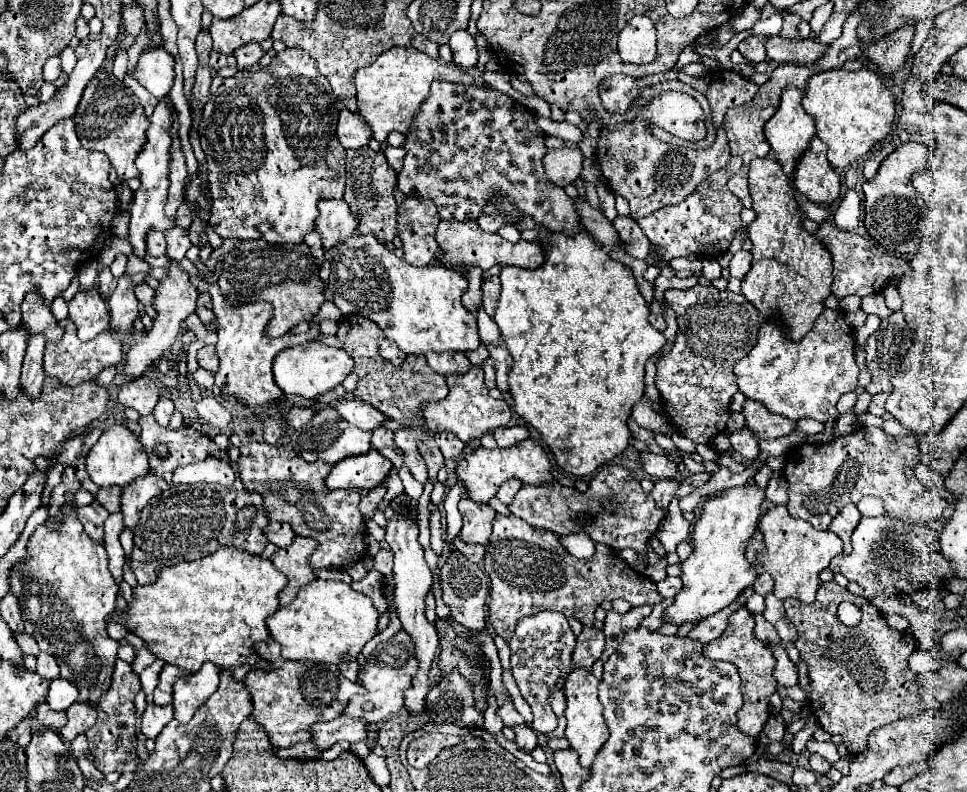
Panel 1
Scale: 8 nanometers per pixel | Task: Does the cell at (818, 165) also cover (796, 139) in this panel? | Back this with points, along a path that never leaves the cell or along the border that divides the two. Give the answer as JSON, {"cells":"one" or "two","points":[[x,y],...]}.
{"cells":"two","points":[[792,182],[799,159],[801,159],[803,153],[807,152],[807,149],[809,149],[810,147],[811,139],[813,139],[814,136],[816,136]]}

